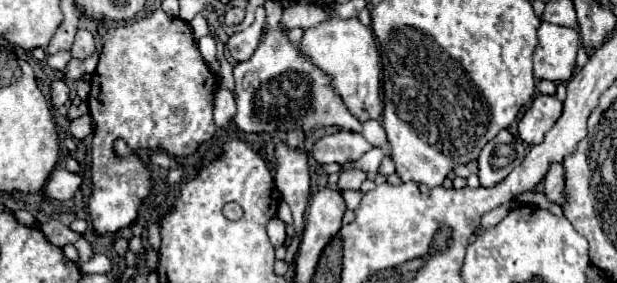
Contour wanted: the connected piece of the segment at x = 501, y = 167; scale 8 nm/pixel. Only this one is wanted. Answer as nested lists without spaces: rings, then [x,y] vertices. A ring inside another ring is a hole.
[[[501,130],[493,140],[489,140],[477,162],[479,162],[479,180],[481,180],[481,186],[495,186],[497,182],[501,182],[515,166],[519,166],[523,162],[523,156],[525,156],[525,146],[523,142],[519,142],[509,130]],[[499,144],[511,144],[515,150],[513,150],[513,158],[499,158],[495,152],[495,146]]]

